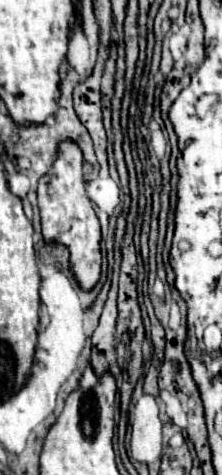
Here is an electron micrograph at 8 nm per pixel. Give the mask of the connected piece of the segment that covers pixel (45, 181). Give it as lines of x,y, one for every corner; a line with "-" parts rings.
62,142
62,146
58,146
50,172
40,178
38,208
44,240
56,240
70,248
70,266
74,276
84,290
90,290
100,278
100,222
84,188
83,153
80,146
74,146
74,142

